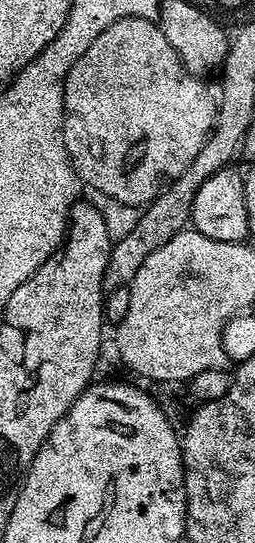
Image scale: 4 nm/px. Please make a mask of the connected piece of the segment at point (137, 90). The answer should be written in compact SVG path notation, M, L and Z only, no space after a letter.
M123 17L110 27L106 27L106 31L102 31L102 35L98 35L98 39L94 39L94 43L86 47L86 55L82 55L82 59L78 59L74 67L70 67L64 80L64 142L68 157L72 160L74 171L80 176L81 182L87 188L89 185L90 188L97 189L102 196L109 197L112 201L121 201L124 205L143 207L152 202L169 181L182 175L182 171L190 167L194 155L198 155L202 143L208 138L208 134L213 132L218 105L215 100L212 102L211 91L200 81L203 80L189 73L186 66L178 59L174 47L170 47L166 35L162 35L156 21L147 21L141 17Z

